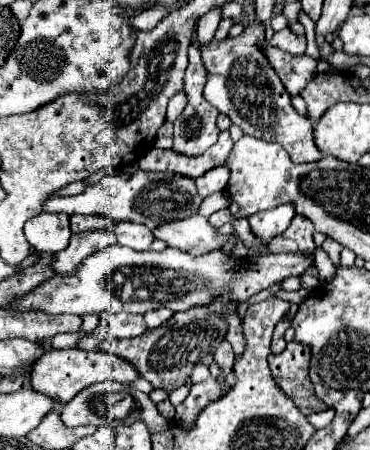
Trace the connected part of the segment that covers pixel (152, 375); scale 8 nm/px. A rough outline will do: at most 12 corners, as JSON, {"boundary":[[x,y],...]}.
{"boundary":[[210,305],[174,313],[140,337],[108,337],[114,353],[150,381],[174,391],[194,365],[210,365],[224,339]]}

